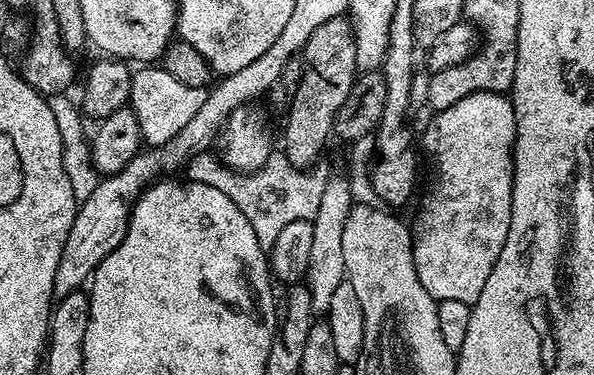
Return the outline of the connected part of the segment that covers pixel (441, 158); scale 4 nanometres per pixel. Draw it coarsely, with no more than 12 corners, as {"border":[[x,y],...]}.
{"border":[[461,97],[423,131],[413,265],[481,297],[509,233],[515,110]]}

